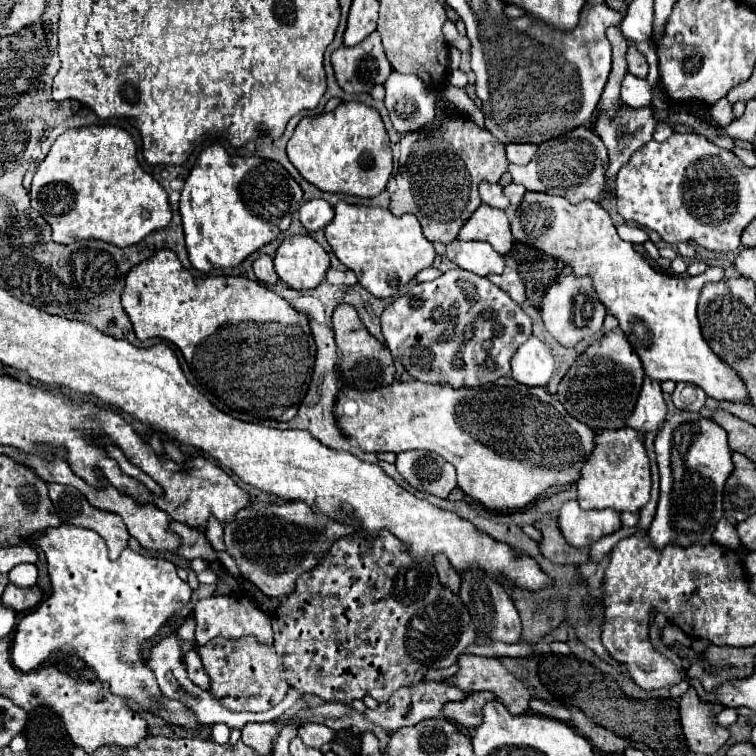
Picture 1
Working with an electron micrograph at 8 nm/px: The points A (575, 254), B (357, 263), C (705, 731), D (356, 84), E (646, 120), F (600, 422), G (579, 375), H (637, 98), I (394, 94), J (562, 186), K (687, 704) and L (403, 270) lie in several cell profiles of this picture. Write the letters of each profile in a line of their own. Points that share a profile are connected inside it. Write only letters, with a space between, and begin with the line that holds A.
A
B L
C K
D
E
F G
H
I
J

